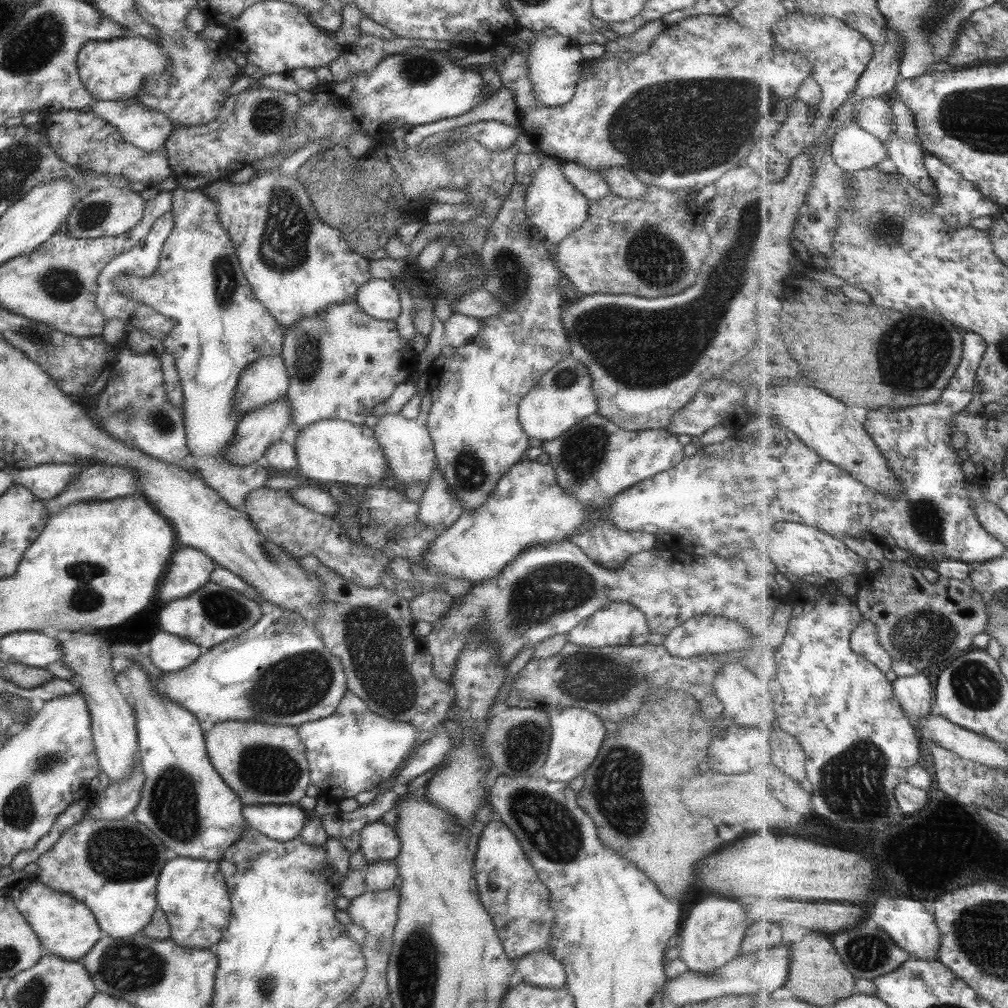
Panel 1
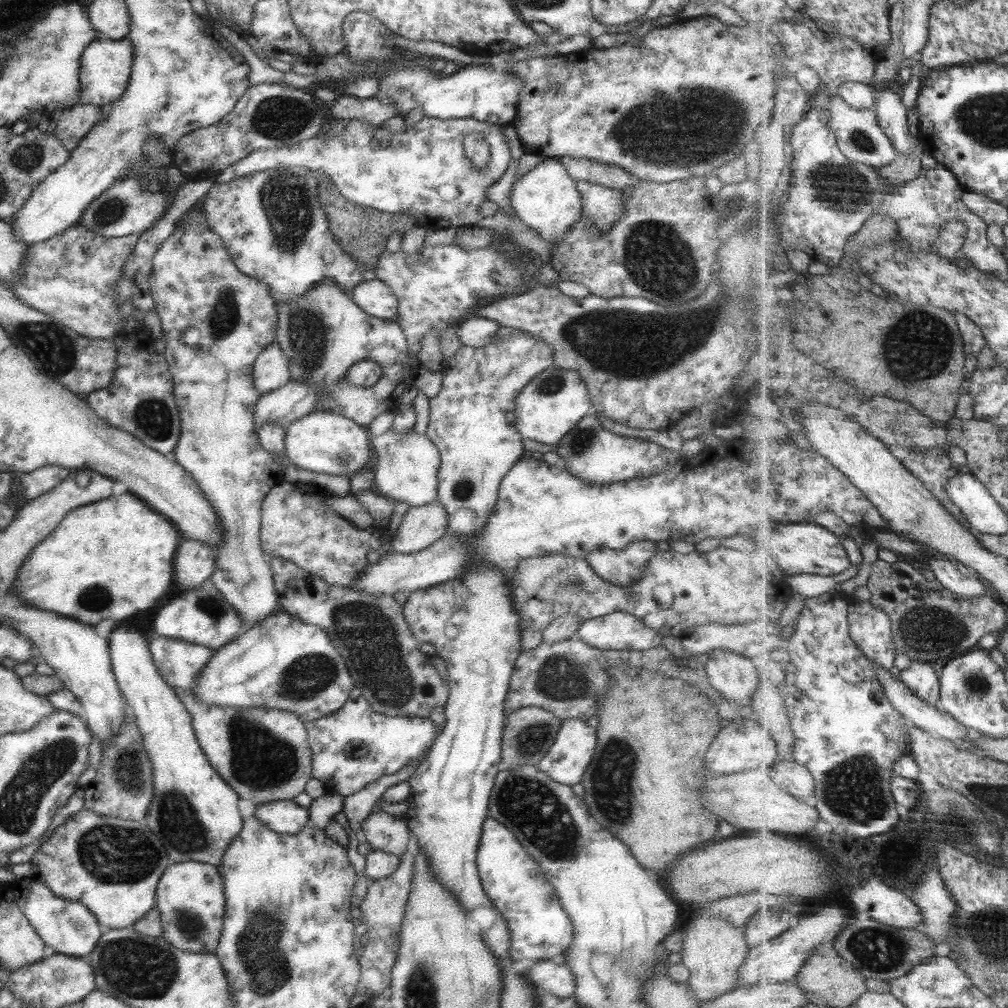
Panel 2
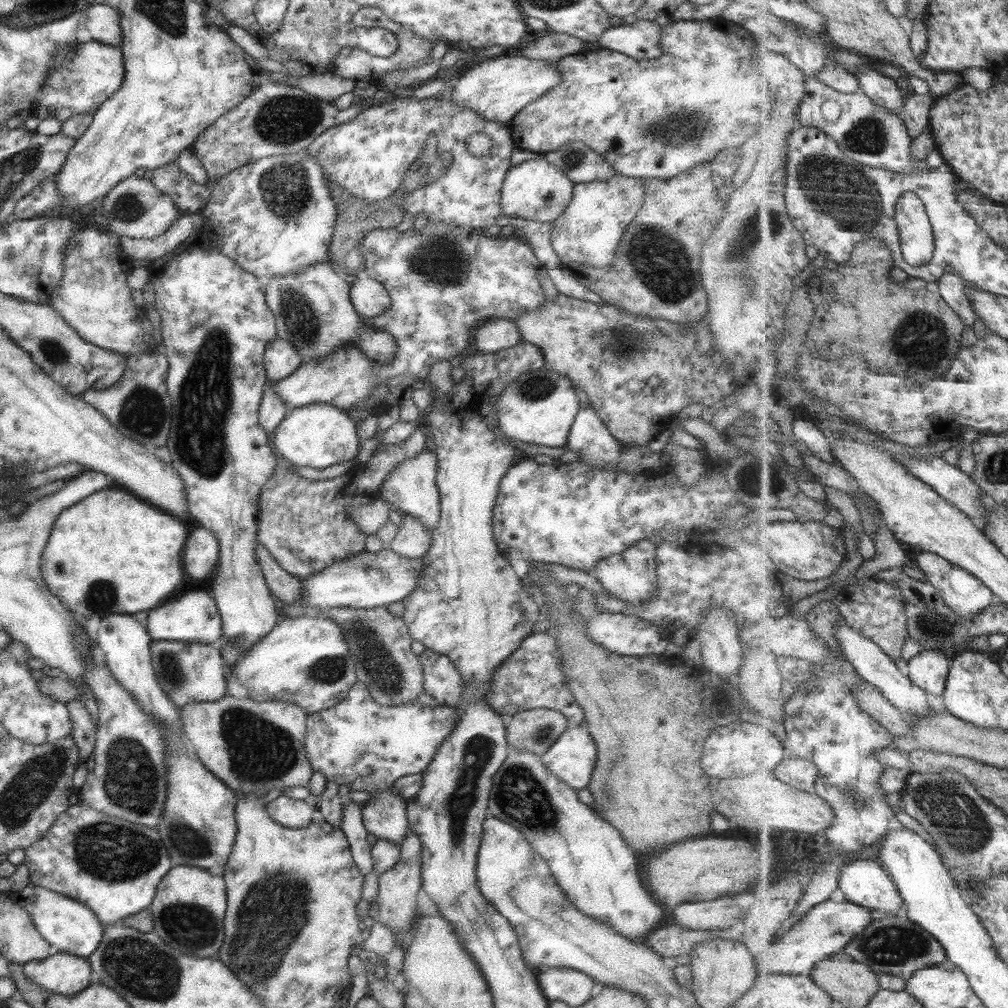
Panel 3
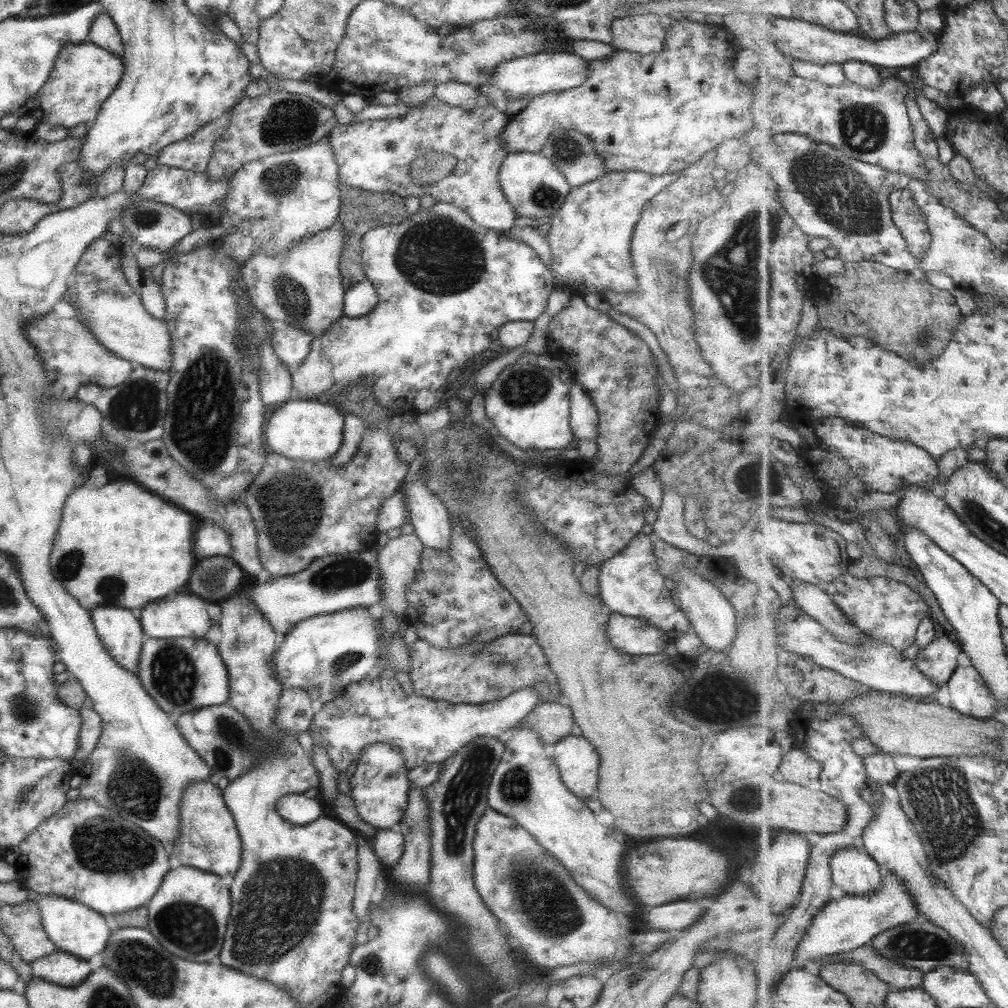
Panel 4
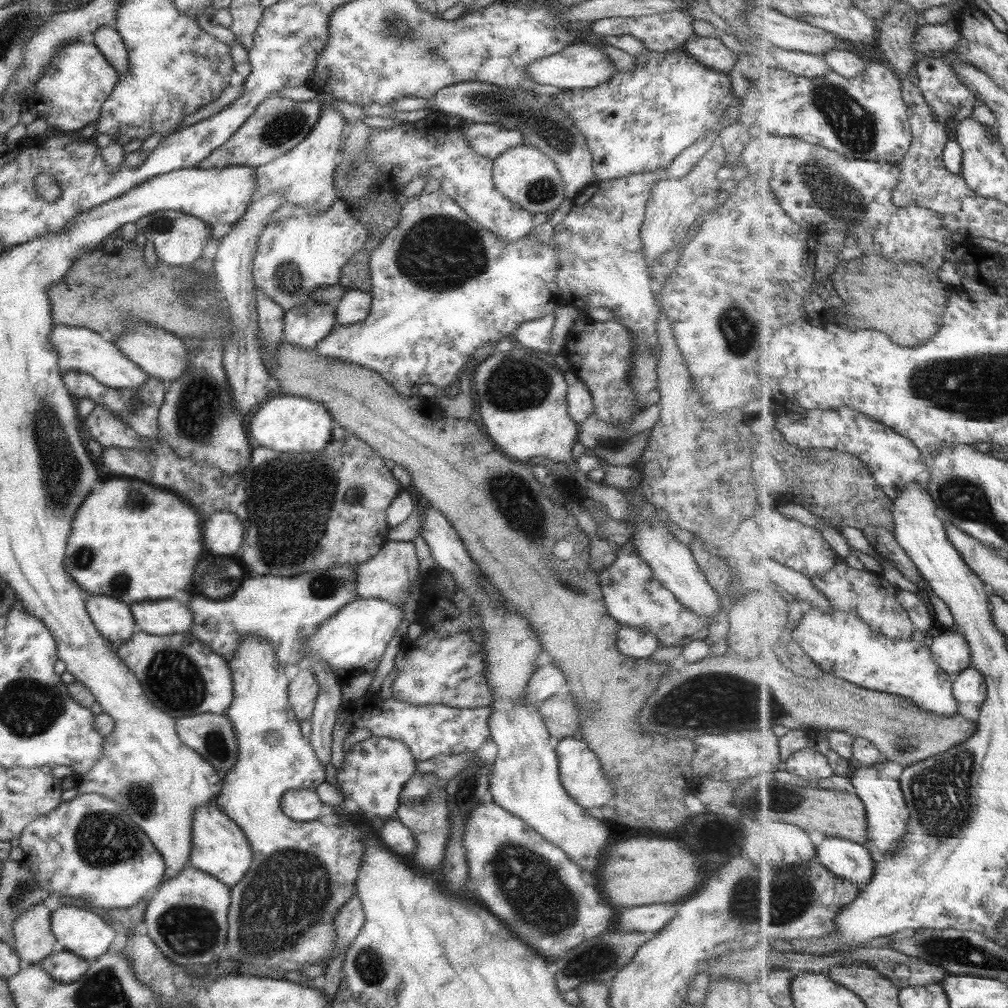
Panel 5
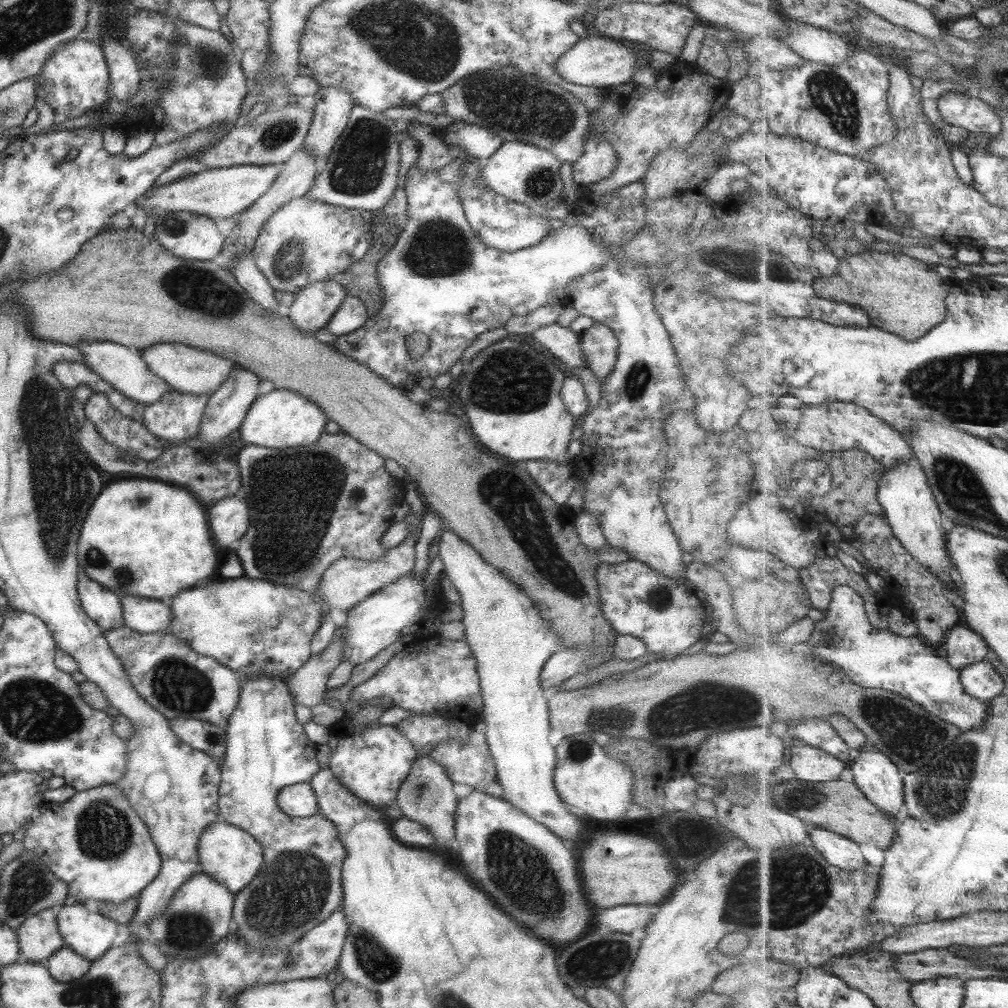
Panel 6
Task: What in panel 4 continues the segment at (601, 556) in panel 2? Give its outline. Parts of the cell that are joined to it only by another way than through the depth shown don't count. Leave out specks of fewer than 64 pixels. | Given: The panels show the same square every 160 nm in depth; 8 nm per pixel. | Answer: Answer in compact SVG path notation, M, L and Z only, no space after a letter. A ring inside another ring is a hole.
M638 533L615 556L601 563L598 590L602 604L610 613L646 620L655 628L669 634L671 639L689 629L685 615L674 603L670 590L664 585L664 578L657 573L652 535Z

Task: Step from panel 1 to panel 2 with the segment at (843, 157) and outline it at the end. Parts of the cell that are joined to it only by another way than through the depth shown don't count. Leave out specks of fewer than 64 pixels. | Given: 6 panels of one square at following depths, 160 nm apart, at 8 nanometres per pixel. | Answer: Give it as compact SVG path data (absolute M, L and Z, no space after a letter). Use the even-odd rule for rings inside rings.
M824 86L813 96L813 104L814 107L827 107L830 110L831 124L836 132L838 145L849 160L879 169L891 164L898 157L893 141L881 128L873 108L853 108L843 97L829 93Z

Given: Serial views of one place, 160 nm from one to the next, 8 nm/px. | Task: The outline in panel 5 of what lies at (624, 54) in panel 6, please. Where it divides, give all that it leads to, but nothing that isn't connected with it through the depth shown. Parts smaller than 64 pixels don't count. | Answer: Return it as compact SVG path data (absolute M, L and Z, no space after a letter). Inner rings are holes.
M585 43L567 45L555 54L536 58L525 69L526 78L531 82L563 91L595 88L603 84L602 82L605 82L613 73L615 70L610 60L602 54L599 47Z

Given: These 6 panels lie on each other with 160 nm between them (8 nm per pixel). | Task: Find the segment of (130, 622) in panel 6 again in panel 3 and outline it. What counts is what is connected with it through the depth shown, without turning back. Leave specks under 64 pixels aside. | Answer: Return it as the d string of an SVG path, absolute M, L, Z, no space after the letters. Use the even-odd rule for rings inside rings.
M197 590L197 592L187 592L181 598L149 610L145 628L149 638L161 641L175 641L182 643L210 644L221 636L221 621L215 603L211 596Z

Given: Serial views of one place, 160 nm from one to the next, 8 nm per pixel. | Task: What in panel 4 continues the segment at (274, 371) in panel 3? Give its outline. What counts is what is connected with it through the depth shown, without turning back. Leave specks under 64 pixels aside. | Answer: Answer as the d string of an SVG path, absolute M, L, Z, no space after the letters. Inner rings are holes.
M274 322L270 334L271 349L279 363L287 370L301 365L309 353L313 336L297 327Z

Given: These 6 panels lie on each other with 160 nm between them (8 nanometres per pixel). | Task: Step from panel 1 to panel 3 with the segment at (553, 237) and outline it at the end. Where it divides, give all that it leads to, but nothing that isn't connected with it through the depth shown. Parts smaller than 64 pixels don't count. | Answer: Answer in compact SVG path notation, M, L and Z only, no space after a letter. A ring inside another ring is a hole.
M540 156L510 166L500 188L499 214L537 222L553 222L571 200L574 182Z

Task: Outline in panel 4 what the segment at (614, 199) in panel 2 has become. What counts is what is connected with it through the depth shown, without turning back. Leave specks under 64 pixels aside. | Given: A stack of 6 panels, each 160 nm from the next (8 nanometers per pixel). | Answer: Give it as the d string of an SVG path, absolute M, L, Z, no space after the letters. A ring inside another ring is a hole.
M606 171L603 176L590 180L587 184L570 187L557 212L552 214L550 226L545 234L551 260L549 270L557 285L575 295L587 293L601 296L602 293L619 292L629 294L635 288L635 279L629 258L629 241L643 205L661 189L672 183L680 172L651 176L635 171Z

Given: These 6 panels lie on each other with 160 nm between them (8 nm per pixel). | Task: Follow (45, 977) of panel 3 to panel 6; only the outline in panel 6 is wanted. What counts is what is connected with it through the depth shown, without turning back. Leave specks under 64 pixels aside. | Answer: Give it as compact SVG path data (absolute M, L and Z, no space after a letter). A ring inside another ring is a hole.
M63 946L46 959L44 965L48 973L57 982L62 983L83 976L89 968L90 961Z

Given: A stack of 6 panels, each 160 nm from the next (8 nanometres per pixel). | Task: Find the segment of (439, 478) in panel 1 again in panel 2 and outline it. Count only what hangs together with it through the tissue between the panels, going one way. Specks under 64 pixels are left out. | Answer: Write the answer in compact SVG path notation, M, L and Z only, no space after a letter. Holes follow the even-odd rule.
M437 500L408 507L388 543L393 546L393 552L417 552L439 540L446 532L446 524L445 509Z

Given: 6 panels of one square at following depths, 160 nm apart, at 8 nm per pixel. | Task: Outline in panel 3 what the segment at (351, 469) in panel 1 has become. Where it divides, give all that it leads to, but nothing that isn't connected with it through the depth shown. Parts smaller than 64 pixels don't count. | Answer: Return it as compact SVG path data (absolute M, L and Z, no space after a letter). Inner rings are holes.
M309 404L287 411L277 429L273 432L275 452L293 466L327 468L341 462L358 461L358 446L355 429L356 418L345 411L327 404Z

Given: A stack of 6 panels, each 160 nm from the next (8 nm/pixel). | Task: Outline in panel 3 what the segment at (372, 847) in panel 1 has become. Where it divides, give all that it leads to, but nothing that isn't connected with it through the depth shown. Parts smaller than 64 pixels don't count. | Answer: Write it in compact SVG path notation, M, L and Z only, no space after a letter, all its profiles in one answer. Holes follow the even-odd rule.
M393 788L371 794L370 800L361 806L362 824L365 831L375 839L391 843L401 843L408 831L406 808L408 802L403 801Z

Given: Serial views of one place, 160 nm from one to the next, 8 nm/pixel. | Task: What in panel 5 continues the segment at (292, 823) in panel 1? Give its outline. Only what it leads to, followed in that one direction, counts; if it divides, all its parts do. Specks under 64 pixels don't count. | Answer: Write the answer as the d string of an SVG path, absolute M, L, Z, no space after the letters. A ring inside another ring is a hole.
M305 788L289 789L280 797L280 812L297 823L316 822L319 818L321 806L316 793Z

